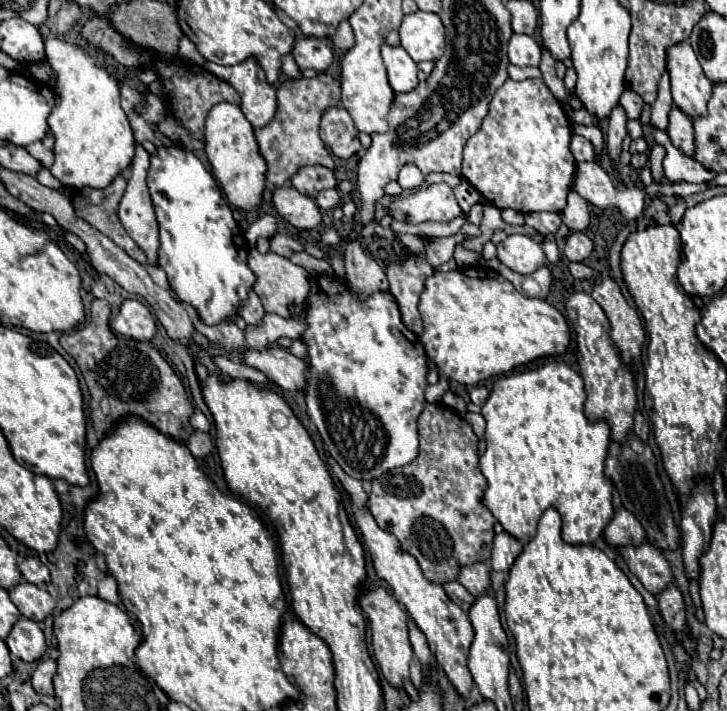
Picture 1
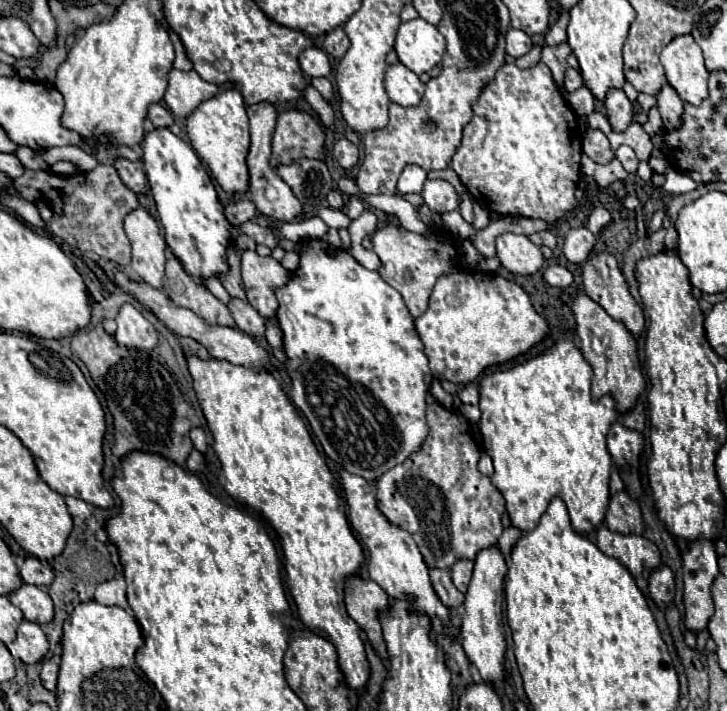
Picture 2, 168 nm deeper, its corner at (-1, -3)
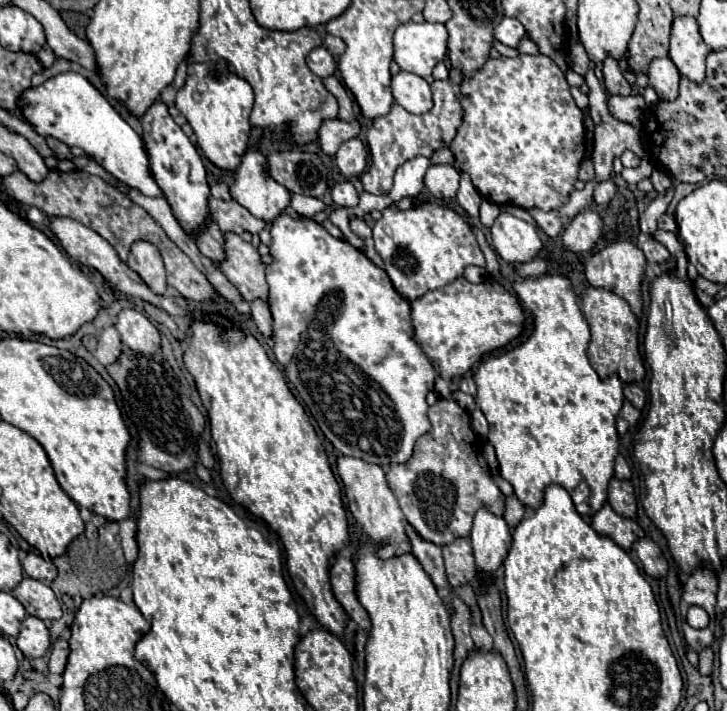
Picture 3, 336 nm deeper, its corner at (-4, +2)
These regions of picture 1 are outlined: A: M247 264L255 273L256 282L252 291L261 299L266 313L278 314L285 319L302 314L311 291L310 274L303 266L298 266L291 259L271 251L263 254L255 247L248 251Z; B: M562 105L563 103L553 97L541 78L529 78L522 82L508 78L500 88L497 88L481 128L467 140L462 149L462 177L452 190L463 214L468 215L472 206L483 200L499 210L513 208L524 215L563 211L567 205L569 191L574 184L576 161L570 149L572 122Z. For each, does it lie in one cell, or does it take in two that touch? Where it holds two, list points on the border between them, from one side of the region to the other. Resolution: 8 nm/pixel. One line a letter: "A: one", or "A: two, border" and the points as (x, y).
A: one
B: two, border (462, 177), (474, 188), (483, 199)

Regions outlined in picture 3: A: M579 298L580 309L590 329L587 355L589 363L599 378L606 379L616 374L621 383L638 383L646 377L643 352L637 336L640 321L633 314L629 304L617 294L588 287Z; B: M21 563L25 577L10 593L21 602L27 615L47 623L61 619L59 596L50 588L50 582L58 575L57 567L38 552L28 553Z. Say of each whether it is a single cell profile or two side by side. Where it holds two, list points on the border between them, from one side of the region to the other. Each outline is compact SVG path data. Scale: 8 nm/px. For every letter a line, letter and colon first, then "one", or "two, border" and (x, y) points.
A: one
B: two, border (25, 576), (34, 577), (49, 583)

